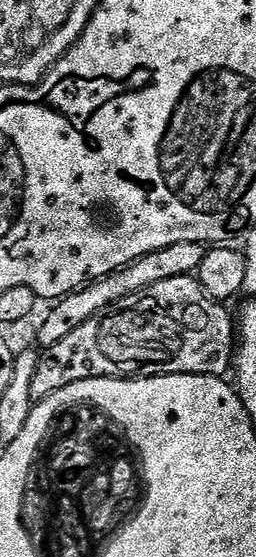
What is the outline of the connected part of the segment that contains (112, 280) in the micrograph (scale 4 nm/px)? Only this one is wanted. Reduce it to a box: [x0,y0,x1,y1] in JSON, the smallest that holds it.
[38,241,205,350]

